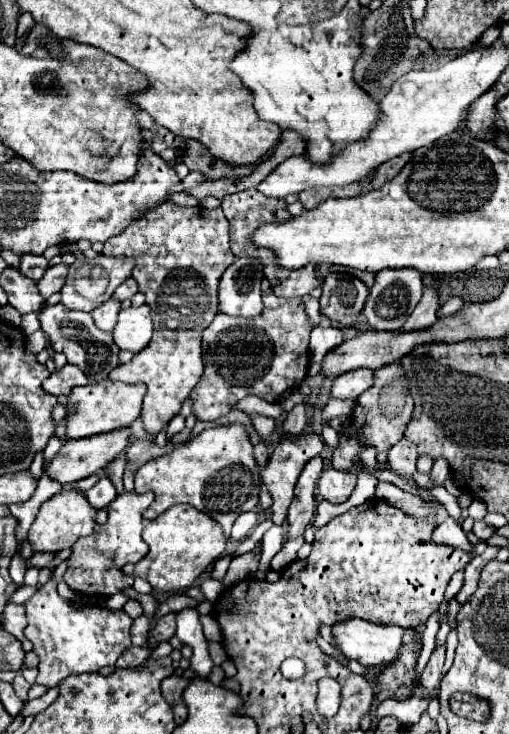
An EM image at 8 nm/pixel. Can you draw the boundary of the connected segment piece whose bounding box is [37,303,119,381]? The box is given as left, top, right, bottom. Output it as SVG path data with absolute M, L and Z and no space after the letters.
M47 305L45 309L41 309L41 313L37 313L39 321L41 321L41 329L45 331L53 351L57 353L65 353L67 361L71 365L77 365L87 377L89 381L103 381L109 377L111 369L115 369L119 365L119 347L113 341L111 333L105 333L101 329L97 329L91 313L85 311L71 311L65 305Z

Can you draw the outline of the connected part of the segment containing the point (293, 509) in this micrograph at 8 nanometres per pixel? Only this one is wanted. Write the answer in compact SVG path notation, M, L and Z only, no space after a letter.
M313 457L299 475L299 481L295 485L295 497L293 503L289 505L287 541L301 539L305 527L311 525L315 519L315 509L317 509L315 483L321 477L321 471L323 471L323 461L319 457Z

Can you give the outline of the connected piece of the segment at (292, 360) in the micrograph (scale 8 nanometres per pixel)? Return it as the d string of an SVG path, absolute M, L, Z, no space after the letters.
M273 293L263 295L265 309L259 317L243 319L243 317L225 317L225 313L217 313L213 323L203 331L203 363L205 371L199 383L189 393L193 401L193 413L199 421L215 421L231 411L231 407L247 395L257 395L263 401L275 403L283 393L297 389L299 383L307 377L309 367L309 319L305 315L305 305L301 299L281 299Z

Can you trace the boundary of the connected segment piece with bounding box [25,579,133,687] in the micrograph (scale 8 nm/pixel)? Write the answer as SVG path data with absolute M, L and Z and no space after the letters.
M49 579L49 583L43 589L39 589L25 603L25 609L27 609L27 619L29 619L29 625L25 627L25 637L33 643L33 651L39 655L39 675L37 675L37 683L39 685L57 687L69 675L93 673L93 671L99 671L101 667L115 665L117 657L131 645L129 629L131 629L133 619L129 615L125 615L121 609L119 611L111 611L111 609L105 609L105 607L73 609L69 605L69 601L65 601L65 599L61 599L57 595L55 579Z

